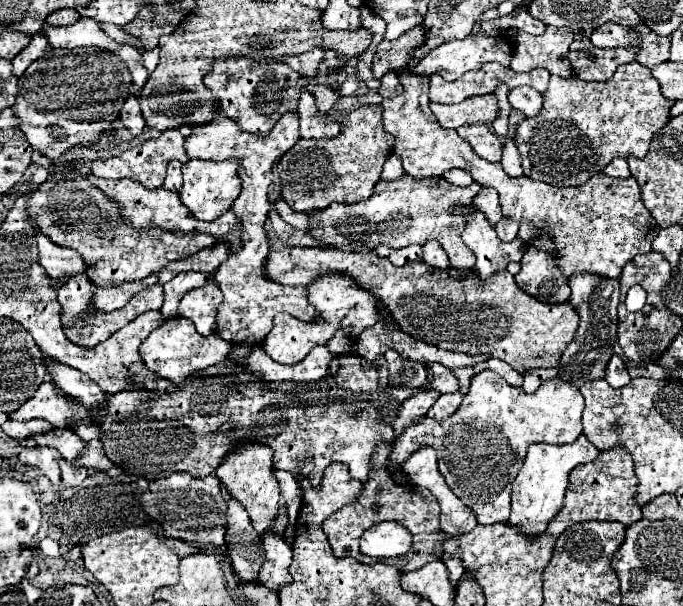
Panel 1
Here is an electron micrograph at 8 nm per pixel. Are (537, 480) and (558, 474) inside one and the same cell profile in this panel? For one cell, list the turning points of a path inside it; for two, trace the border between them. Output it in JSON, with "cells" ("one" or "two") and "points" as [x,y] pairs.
{"cells":"one","points":[[548,481]]}

